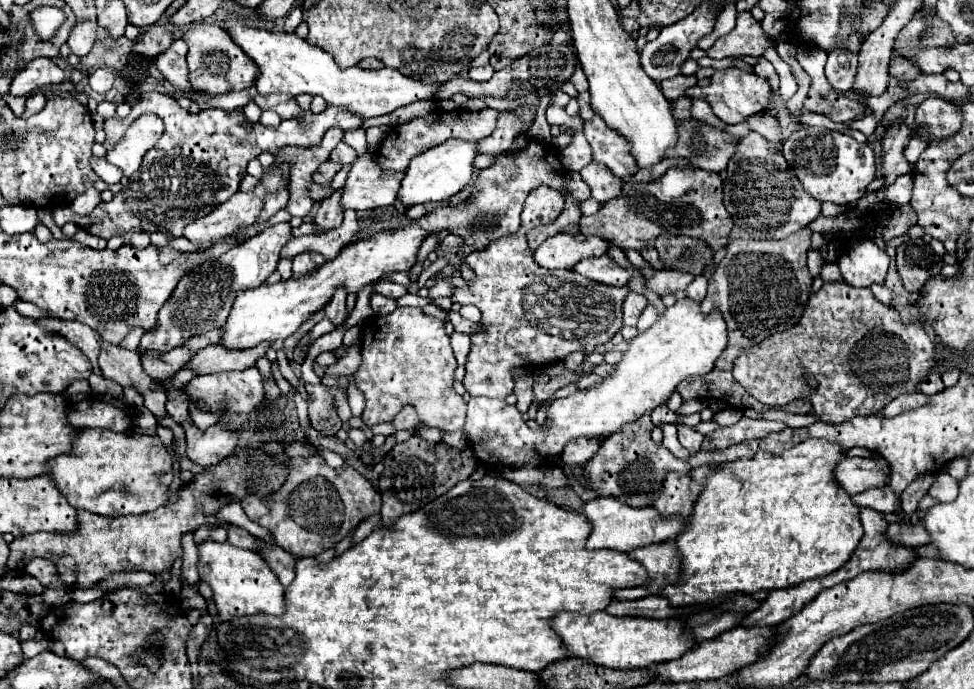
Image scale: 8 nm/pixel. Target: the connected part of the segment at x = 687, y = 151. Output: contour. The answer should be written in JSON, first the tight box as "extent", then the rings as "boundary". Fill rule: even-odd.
{"extent":[666,97,734,173],"boundary":[[[678,97],[674,103],[674,117],[678,121],[678,145],[674,149],[668,149],[666,157],[686,157],[692,163],[696,163],[700,169],[710,171],[710,173],[720,173],[722,169],[726,169],[728,159],[734,155],[734,139],[730,139],[726,133],[710,127],[710,125],[700,125],[696,123],[696,119],[692,119],[690,115],[690,99],[688,97]]]}

